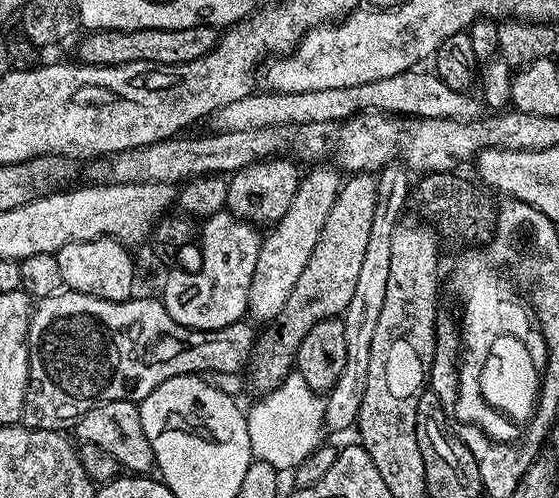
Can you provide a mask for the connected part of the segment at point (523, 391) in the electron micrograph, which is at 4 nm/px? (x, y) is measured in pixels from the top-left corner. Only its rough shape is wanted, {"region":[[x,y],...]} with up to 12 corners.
{"region":[[514,333],[488,339],[478,385],[504,414],[502,440],[536,413],[540,382],[532,343]]}

